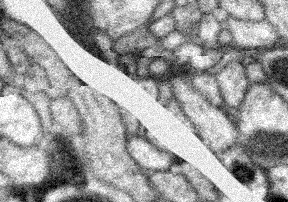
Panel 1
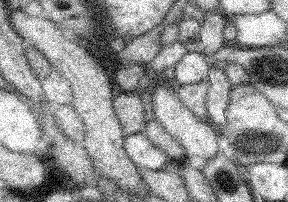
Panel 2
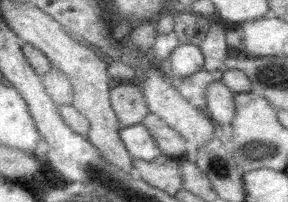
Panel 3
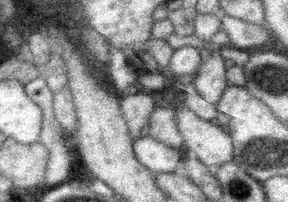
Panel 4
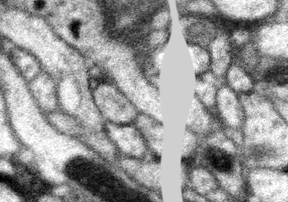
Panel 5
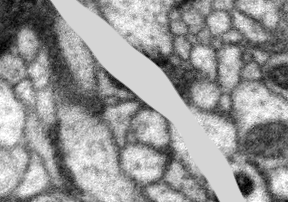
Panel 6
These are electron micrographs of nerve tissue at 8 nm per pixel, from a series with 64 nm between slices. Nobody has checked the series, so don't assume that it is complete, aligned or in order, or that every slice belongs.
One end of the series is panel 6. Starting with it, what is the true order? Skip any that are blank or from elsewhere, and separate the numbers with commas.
6, 4, 1, 2, 3, 5

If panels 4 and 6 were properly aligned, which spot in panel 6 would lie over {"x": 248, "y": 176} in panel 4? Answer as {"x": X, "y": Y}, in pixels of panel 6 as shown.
{"x": 250, "y": 166}

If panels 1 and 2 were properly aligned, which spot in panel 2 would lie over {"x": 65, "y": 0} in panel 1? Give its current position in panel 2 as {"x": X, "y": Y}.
{"x": 72, "y": 11}

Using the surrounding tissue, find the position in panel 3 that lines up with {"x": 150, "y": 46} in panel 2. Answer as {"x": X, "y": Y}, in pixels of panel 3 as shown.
{"x": 148, "y": 39}

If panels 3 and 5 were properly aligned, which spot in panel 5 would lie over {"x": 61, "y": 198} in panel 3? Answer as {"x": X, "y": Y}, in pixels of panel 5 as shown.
{"x": 46, "y": 197}

